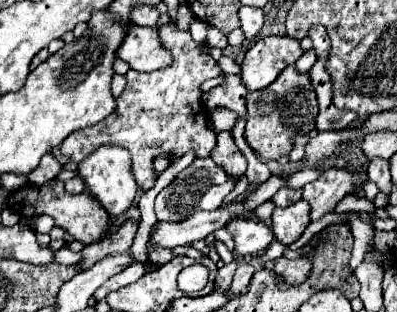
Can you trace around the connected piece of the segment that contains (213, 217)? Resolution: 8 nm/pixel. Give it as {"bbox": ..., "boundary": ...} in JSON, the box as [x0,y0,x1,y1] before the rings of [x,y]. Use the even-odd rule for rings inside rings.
{"bbox":[147,201,251,253],"boundary":[[[233,201],[231,205],[227,205],[223,209],[193,213],[191,217],[187,217],[187,221],[179,221],[179,223],[159,223],[157,229],[151,233],[151,237],[147,241],[147,253],[151,251],[151,245],[159,245],[159,247],[173,249],[177,245],[187,245],[191,241],[205,239],[215,229],[225,227],[227,221],[233,215],[239,215],[241,219],[249,219],[251,217],[251,213],[245,213],[243,211],[243,203]]]}

